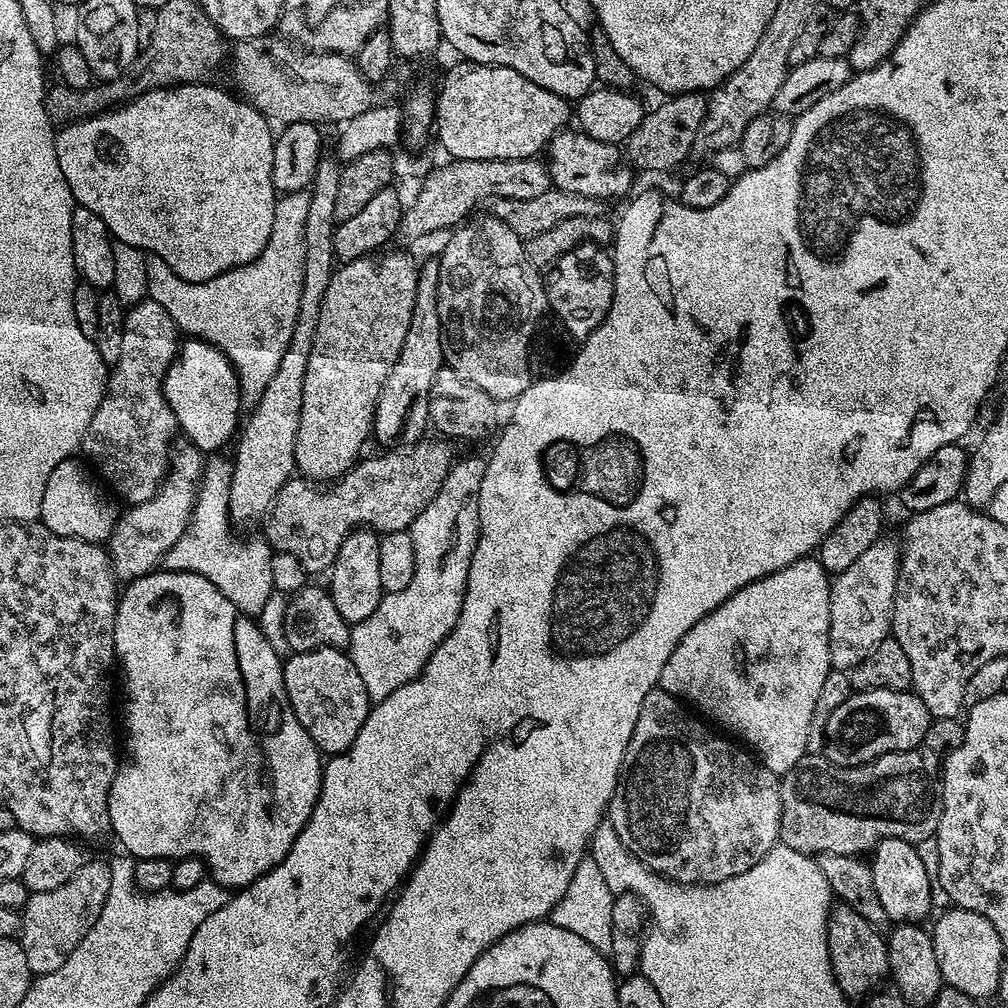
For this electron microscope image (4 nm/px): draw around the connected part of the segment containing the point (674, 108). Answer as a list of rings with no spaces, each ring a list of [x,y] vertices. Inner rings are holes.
[[[682,92],[665,100],[668,101],[653,112],[652,109],[645,111],[638,130],[626,141],[626,160],[633,169],[657,168],[660,172],[668,172],[692,156],[694,138],[708,113],[708,96],[704,92]]]

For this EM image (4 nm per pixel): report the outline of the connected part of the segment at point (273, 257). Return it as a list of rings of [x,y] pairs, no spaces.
[[[307,191],[283,193],[276,202],[274,226],[270,230],[270,238],[266,242],[266,246],[258,254],[258,258],[254,258],[249,264],[231,268],[229,272],[210,278],[206,282],[192,284],[189,280],[182,280],[178,274],[174,274],[174,270],[170,270],[170,266],[166,266],[166,262],[162,262],[162,258],[157,256],[149,255],[145,262],[146,282],[148,283],[147,295],[154,302],[158,302],[158,306],[162,306],[162,310],[166,310],[166,314],[170,314],[170,318],[176,323],[177,329],[181,333],[188,332],[184,334],[198,340],[205,340],[208,344],[214,345],[222,354],[226,354],[226,358],[231,362],[240,383],[240,394],[243,403],[248,406],[255,405],[256,401],[259,400],[266,390],[270,378],[274,378],[274,372],[278,370],[278,364],[282,362],[282,354],[286,354],[286,346],[290,342],[290,334],[294,334],[294,318],[298,318],[298,298],[302,294],[302,266],[304,265],[304,255],[306,254],[306,246],[304,245],[304,239],[306,238],[306,214],[309,211],[310,198]]]

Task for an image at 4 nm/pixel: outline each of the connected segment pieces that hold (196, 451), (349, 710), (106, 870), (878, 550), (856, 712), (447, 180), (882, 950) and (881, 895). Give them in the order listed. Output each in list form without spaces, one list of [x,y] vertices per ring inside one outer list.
[[[177,447],[170,464],[170,475],[161,484],[154,498],[141,504],[133,504],[128,513],[117,519],[112,535],[106,541],[109,556],[112,558],[112,571],[121,581],[131,582],[139,576],[146,576],[161,567],[165,554],[182,538],[196,508],[196,494],[200,478],[204,474],[205,457],[199,448]]]
[[[316,648],[313,652],[292,652],[289,657],[283,661],[284,685],[298,722],[314,738],[321,753],[346,751],[358,738],[358,730],[362,730],[370,711],[362,674],[358,674],[351,655],[339,648]]]
[[[88,858],[67,882],[58,886],[58,890],[42,890],[29,895],[20,917],[22,930],[18,939],[26,954],[26,966],[30,966],[33,974],[50,974],[70,958],[90,926],[98,922],[98,914],[102,914],[102,906],[106,906],[106,894],[110,894],[111,877],[110,863]]]
[[[877,538],[872,541],[870,550],[852,563],[846,570],[835,573],[831,581],[830,594],[830,662],[833,669],[850,670],[862,662],[878,646],[878,642],[889,639],[892,626],[892,603],[896,593],[896,583],[900,573],[900,545],[894,539]]]
[[[894,690],[853,691],[852,695],[846,698],[846,702],[842,702],[842,706],[838,706],[838,710],[834,710],[834,714],[830,714],[830,722],[826,722],[822,754],[829,762],[837,764],[839,768],[853,768],[859,764],[870,762],[882,754],[917,748],[926,734],[929,723],[930,717],[926,706],[911,690],[907,692],[895,692]]]
[[[468,159],[452,160],[421,181],[414,205],[403,209],[397,233],[414,242],[444,228],[463,223],[476,205],[489,200],[535,198],[553,187],[552,177],[543,159]]]
[[[837,903],[828,913],[828,957],[838,986],[849,998],[867,997],[881,987],[880,979],[889,975],[885,937],[858,910],[845,904]]]
[[[898,838],[880,841],[871,853],[870,867],[874,890],[878,890],[878,898],[886,909],[889,921],[896,924],[920,924],[928,915],[933,915],[931,896],[934,883],[927,876],[926,868],[922,866],[915,844]]]

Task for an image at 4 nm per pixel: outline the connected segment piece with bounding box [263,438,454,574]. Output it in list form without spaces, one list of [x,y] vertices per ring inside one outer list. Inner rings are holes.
[[[428,439],[401,447],[401,452],[388,450],[385,456],[361,459],[346,475],[325,487],[325,492],[307,478],[288,480],[268,509],[263,535],[269,548],[294,554],[310,574],[327,573],[338,558],[342,542],[357,528],[363,526],[380,534],[411,529],[418,514],[442,490],[454,463],[447,439]]]

